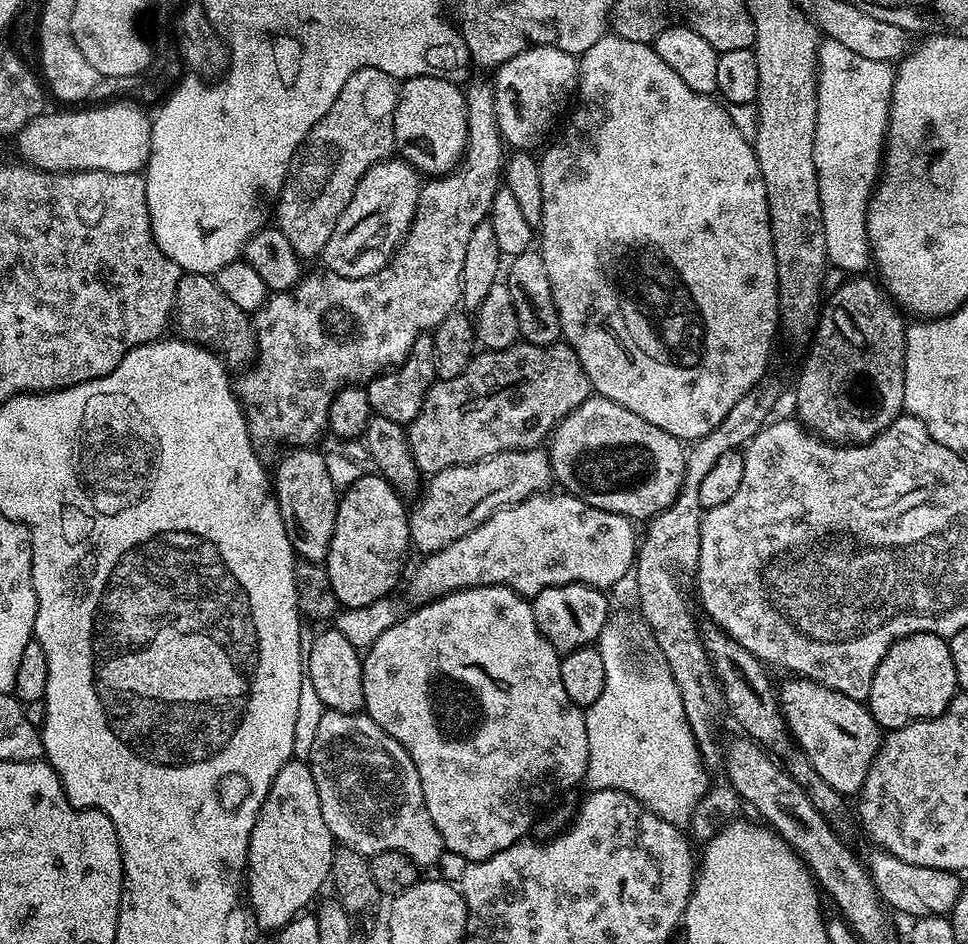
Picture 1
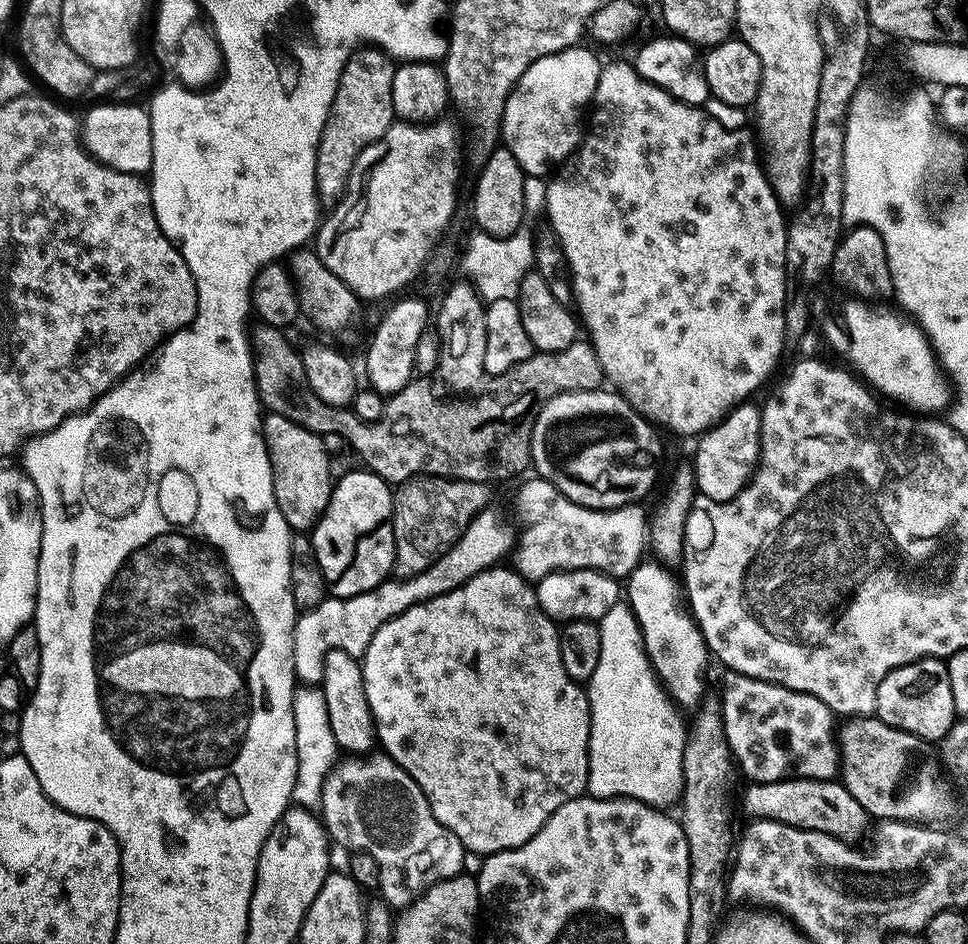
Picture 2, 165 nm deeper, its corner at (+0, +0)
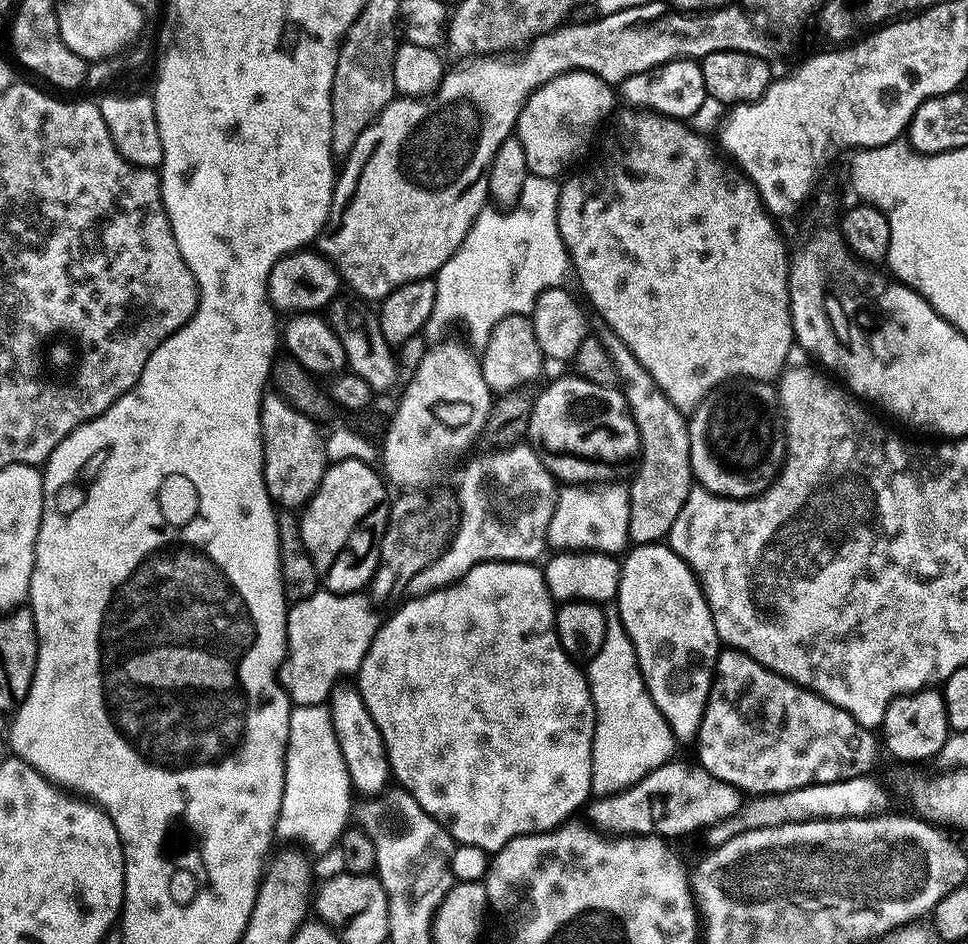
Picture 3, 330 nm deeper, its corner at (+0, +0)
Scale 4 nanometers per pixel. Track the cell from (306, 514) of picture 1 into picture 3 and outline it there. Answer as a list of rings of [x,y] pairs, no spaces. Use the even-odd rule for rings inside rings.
[[[272,390],[260,403],[260,429],[264,443],[264,481],[273,505],[281,509],[303,509],[318,490],[329,466],[325,437],[318,429],[317,421],[302,414],[279,391]]]

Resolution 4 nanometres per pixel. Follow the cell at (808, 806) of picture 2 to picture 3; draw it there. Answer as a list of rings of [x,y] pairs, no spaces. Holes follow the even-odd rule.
[[[673,758],[667,764],[658,766],[658,770],[646,774],[646,778],[642,778],[636,784],[631,784],[621,792],[593,799],[586,808],[586,813],[588,812],[589,818],[592,819],[591,827],[612,838],[650,836],[653,833],[663,836],[666,832],[675,832],[678,838],[684,838],[687,832],[696,832],[699,828],[707,830],[712,824],[735,814],[742,805],[740,789],[714,778],[714,774],[707,772],[698,762],[691,763],[684,765],[680,758]]]

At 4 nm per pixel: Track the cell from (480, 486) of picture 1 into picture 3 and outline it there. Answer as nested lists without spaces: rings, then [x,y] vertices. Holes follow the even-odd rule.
[[[408,490],[400,497],[391,501],[388,510],[388,525],[384,531],[384,537],[380,539],[380,564],[376,567],[376,572],[372,575],[370,585],[370,596],[373,601],[392,600],[395,596],[405,595],[410,578],[418,574],[418,570],[426,570],[430,562],[434,562],[444,553],[448,547],[448,541],[452,538],[454,531],[454,509],[457,507],[458,500],[452,496],[432,496],[427,500],[427,495],[421,494],[416,490]]]

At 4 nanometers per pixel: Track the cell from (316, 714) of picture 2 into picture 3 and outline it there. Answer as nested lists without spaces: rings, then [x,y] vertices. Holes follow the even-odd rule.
[[[327,703],[298,704],[290,714],[290,734],[288,749],[284,759],[284,789],[282,790],[282,806],[276,819],[275,835],[284,840],[293,840],[312,852],[324,852],[339,841],[345,828],[349,827],[350,817],[354,812],[354,789],[350,782],[350,774],[346,770],[346,758],[342,758],[342,750],[338,746],[338,738],[334,734],[332,709]]]

